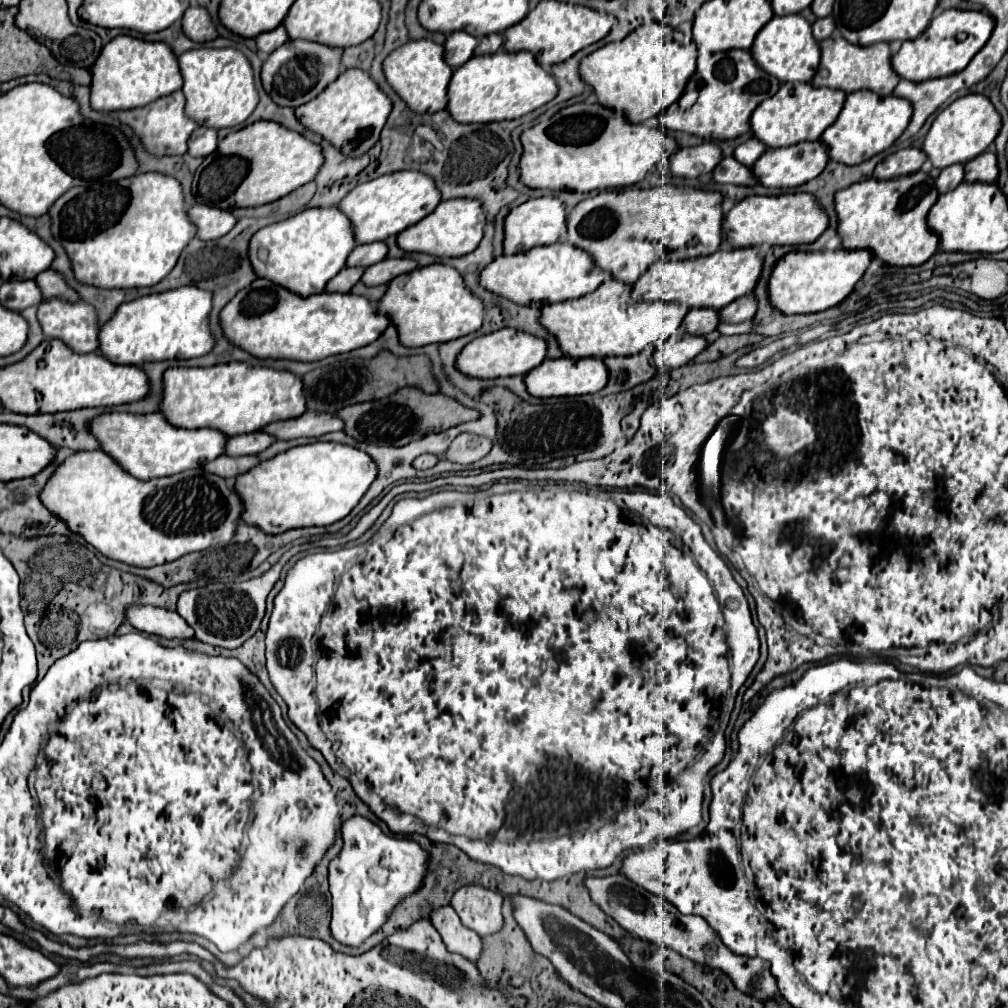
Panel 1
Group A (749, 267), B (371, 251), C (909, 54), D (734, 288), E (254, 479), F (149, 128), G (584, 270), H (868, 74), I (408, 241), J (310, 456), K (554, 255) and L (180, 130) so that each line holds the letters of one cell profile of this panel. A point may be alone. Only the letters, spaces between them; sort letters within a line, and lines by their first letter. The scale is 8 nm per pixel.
A D
B
C
E J
F L
G K
H
I

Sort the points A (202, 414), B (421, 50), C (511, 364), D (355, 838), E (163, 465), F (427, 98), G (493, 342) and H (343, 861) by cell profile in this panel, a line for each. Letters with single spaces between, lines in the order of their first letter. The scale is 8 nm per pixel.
A
B F
C G
D H
E

